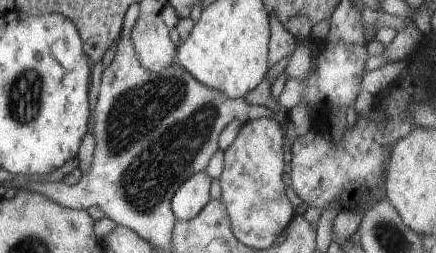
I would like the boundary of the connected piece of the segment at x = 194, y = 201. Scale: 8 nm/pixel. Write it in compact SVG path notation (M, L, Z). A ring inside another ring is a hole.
M204 170L190 174L172 196L170 205L177 220L192 219L211 198L208 194L211 177Z

